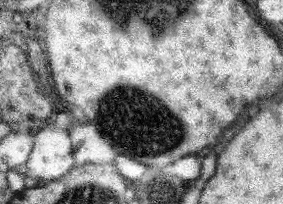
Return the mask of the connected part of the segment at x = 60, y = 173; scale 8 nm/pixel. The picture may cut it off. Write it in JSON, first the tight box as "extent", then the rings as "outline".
{"extent":[27,124,78,183],"outline":[[[48,124],[47,128],[40,133],[36,133],[36,136],[37,142],[35,149],[28,163],[27,174],[29,176],[45,180],[46,183],[49,183],[64,177],[65,174],[70,173],[74,167],[78,166],[71,132],[65,132],[65,130],[58,128],[58,126],[50,126]]]}

